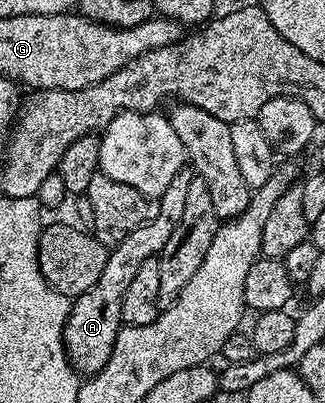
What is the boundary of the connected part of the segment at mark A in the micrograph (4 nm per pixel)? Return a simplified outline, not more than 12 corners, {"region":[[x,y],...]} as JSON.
{"region":[[180,169],[156,218],[109,249],[96,286],[73,297],[62,341],[71,366],[104,370],[124,290],[172,238],[195,173]]}

